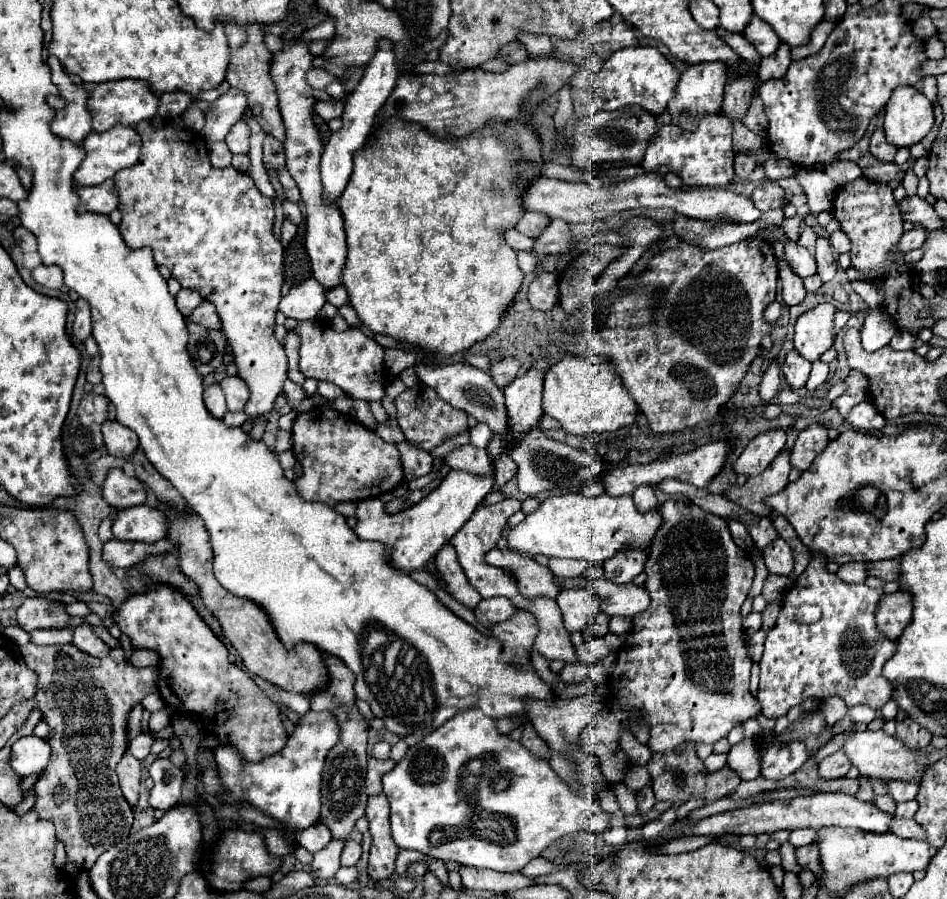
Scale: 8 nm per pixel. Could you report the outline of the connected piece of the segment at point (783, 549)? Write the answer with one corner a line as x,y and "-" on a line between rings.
776,539
770,547
764,549
764,561
770,573
774,575
790,575
794,569
794,557
790,545
784,539

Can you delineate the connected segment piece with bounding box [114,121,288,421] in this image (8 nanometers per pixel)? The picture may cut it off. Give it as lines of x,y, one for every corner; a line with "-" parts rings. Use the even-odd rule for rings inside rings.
150,121
136,127
142,135
142,155
134,167
122,169
114,175
120,193
120,233
128,247
152,247
156,265
166,265
180,281
182,287
194,287
216,305
222,319
222,333
234,353
238,375
250,389
250,399
244,413
250,421
270,415
276,397
282,393
284,381
288,379
288,359
284,347
274,337
274,317
280,303
280,289
284,285
282,265
282,243
274,239
274,205
264,197
254,179
248,173
240,173
234,167
216,169
206,159
206,141
194,133
194,141
182,139
180,131
170,123
154,129

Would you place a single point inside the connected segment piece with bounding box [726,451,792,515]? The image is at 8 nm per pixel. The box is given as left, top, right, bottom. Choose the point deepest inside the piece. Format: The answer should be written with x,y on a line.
774,478

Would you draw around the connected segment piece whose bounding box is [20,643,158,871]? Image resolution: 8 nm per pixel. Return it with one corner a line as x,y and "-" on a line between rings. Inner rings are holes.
32,643
20,647
24,663
38,673
38,691
34,707
42,711
44,721
50,727
48,743
52,747
50,761
38,781
34,783
34,811
40,819
50,819
56,825
58,839
66,845
68,861
80,871
88,871
96,859
124,839
132,827
132,807
126,803
118,777
116,765
128,749
128,715
146,695
158,693
158,667
134,667
126,657
124,649
116,647
108,657
92,657
74,643
54,647
34,647

